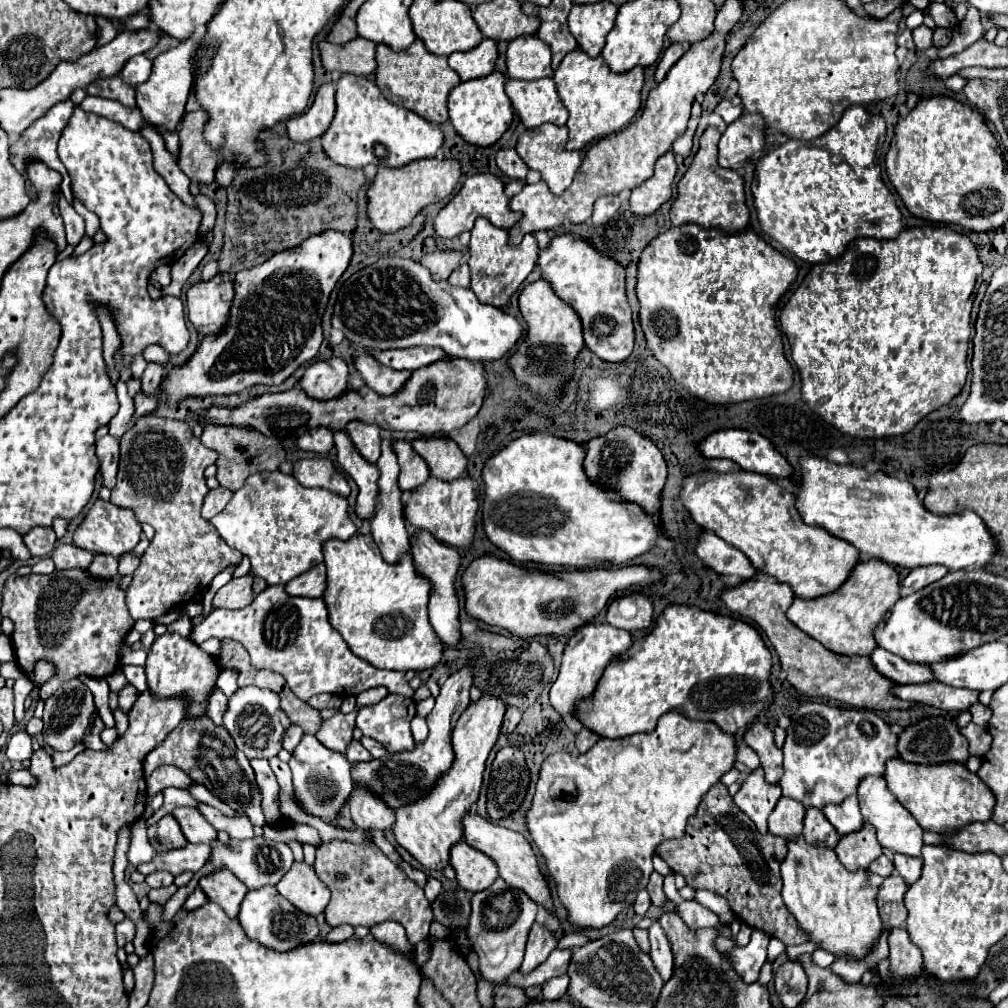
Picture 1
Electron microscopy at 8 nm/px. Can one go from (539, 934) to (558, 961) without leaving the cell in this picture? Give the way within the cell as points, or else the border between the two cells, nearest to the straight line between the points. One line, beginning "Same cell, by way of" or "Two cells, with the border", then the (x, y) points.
Two cells, with the border (519, 970), (525, 974), (531, 973), (534, 969), (538, 968), (540, 963), (548, 959), (554, 949), (557, 949)

